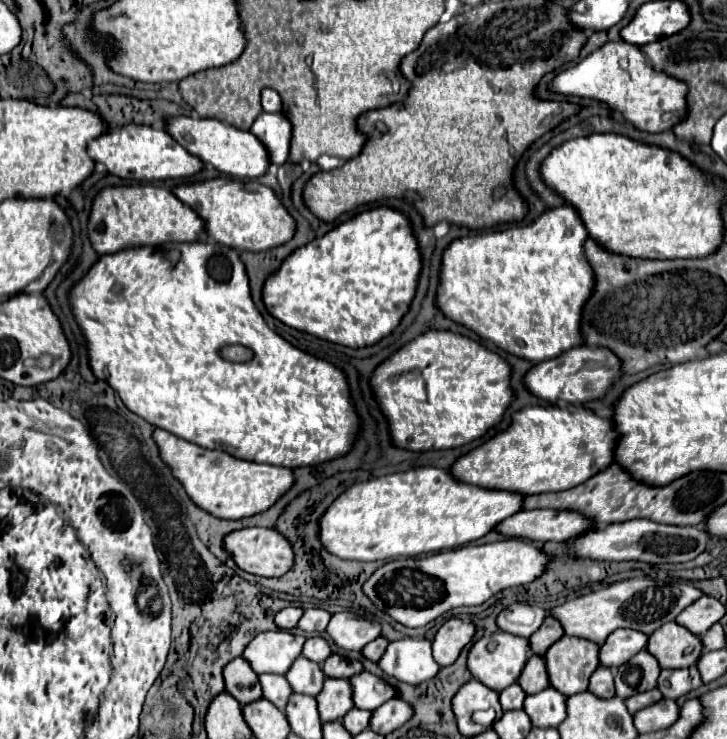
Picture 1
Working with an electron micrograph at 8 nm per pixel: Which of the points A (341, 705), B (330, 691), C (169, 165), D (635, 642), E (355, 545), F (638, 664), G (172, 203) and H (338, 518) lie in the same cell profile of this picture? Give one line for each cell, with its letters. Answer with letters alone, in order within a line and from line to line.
A B
C
D
E H
F
G

